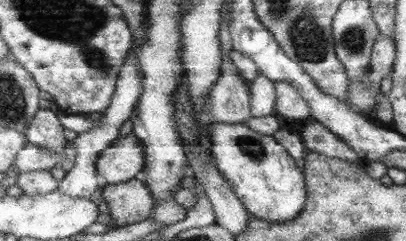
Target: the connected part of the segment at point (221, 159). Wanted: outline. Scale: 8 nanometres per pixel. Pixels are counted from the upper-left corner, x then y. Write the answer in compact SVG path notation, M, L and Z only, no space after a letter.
M211 123L209 129L210 154L221 177L229 184L249 215L269 223L291 221L306 203L305 175L295 161L285 153L272 135L255 133L242 123Z

